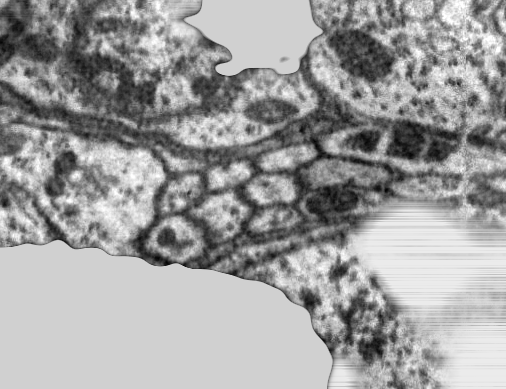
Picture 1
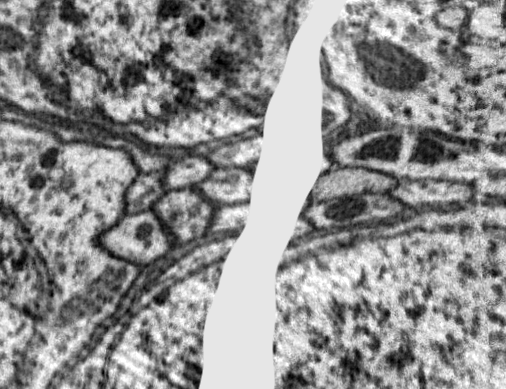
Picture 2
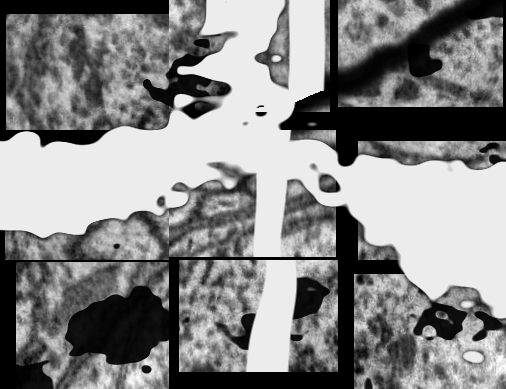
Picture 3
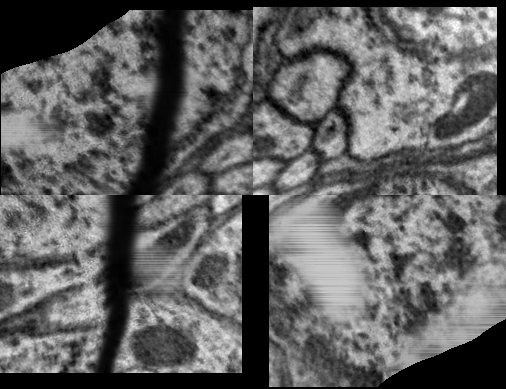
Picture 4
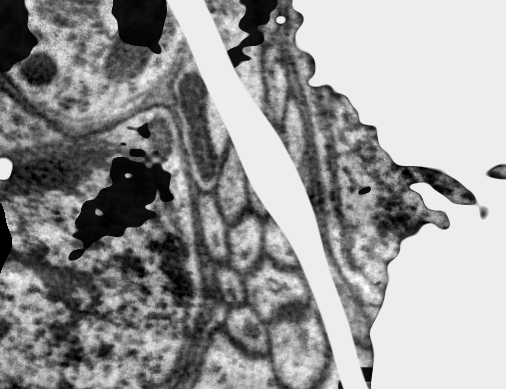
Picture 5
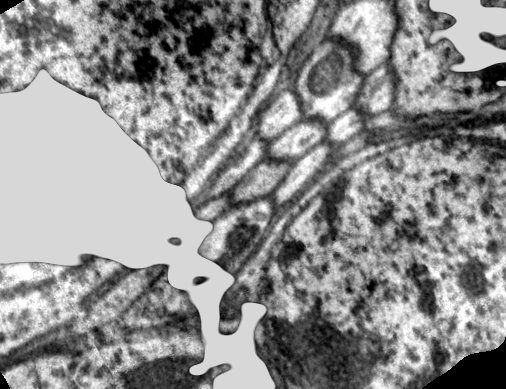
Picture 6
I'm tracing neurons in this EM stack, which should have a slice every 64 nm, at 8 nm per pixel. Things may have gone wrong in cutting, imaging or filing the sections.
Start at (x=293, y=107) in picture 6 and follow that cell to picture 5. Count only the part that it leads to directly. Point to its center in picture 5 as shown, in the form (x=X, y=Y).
(x=280, y=247)

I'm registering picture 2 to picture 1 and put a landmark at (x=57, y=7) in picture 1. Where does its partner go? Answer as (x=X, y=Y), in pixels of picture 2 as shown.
(x=37, y=1)

